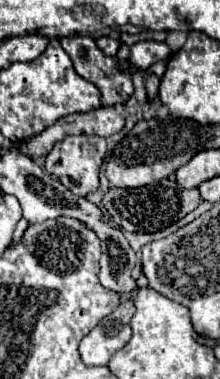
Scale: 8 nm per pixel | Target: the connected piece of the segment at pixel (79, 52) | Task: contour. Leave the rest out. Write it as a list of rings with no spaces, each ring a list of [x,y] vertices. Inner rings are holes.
[[[70,36],[70,38],[60,38],[60,44],[64,48],[64,52],[70,56],[74,70],[78,72],[78,76],[82,76],[84,80],[92,82],[100,94],[102,94],[102,106],[112,106],[118,102],[126,102],[132,94],[134,94],[134,84],[132,84],[132,74],[128,70],[120,70],[120,62],[114,56],[106,56],[94,42],[94,38],[90,36]]]

